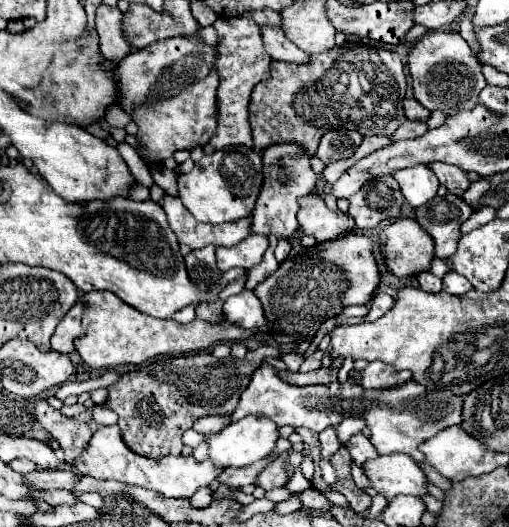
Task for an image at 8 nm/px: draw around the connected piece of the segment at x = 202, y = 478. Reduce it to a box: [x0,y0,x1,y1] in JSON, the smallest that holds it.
[74,425,222,499]

